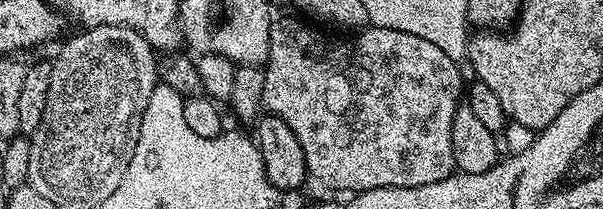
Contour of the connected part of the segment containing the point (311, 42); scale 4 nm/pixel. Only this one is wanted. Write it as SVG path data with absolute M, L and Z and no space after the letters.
M273 18L270 29L270 49L268 62L264 67L264 84L260 94L263 110L270 115L277 115L290 129L294 129L294 137L298 137L298 145L302 145L302 153L306 153L308 174L317 179L324 187L332 191L348 191L344 193L359 193L378 187L417 187L418 185L434 185L434 181L442 181L454 174L456 162L452 148L452 126L458 100L461 98L460 71L457 60L446 57L438 45L430 45L430 41L422 41L422 37L414 37L414 33L402 33L398 29L365 26L357 30L349 39L331 39L324 30L311 22L300 19Z

